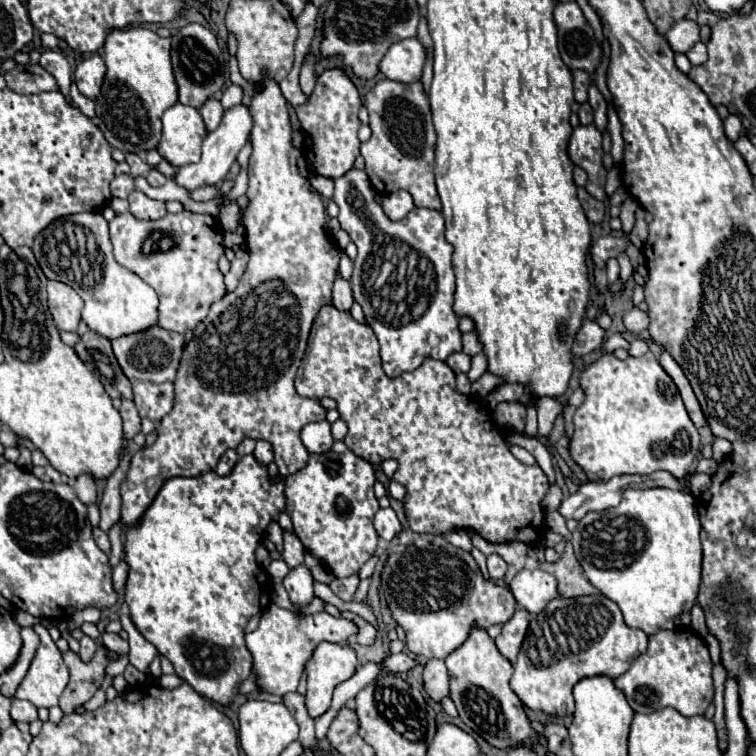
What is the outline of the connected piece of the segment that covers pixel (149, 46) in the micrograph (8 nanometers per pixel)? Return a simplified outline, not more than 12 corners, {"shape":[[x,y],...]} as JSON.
{"shape":[[115,29],[91,121],[111,147],[159,147],[179,101],[171,37]]}

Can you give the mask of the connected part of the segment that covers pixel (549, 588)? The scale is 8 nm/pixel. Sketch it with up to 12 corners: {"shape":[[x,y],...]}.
{"shape":[[521,569],[509,585],[519,607],[539,613],[559,595],[555,577]]}

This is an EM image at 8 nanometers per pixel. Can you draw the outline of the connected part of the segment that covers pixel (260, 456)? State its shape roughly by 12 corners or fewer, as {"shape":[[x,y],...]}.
{"shape":[[257,441],[253,455],[259,463],[269,465],[273,461],[271,443]]}

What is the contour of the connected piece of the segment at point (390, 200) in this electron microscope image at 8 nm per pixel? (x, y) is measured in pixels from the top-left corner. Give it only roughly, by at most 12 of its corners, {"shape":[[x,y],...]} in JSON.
{"shape":[[409,191],[383,197],[391,221],[403,219],[415,205]]}

